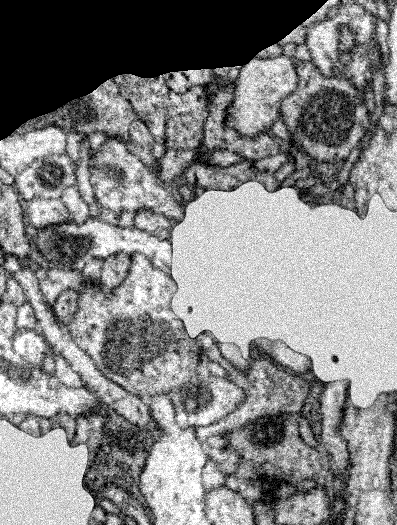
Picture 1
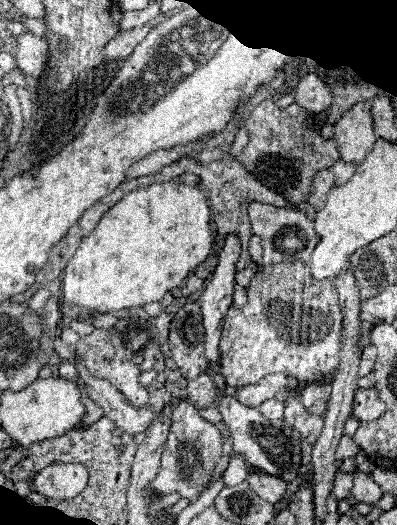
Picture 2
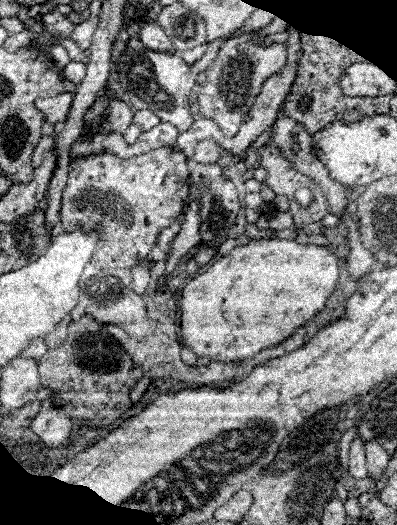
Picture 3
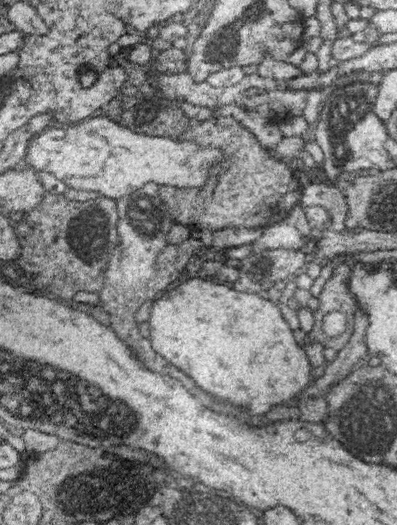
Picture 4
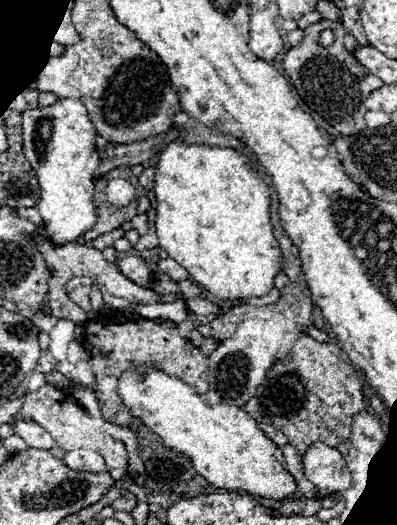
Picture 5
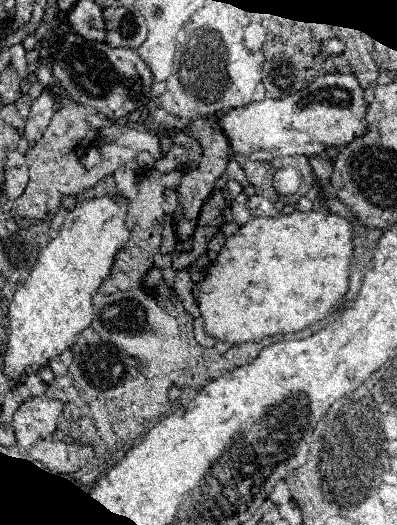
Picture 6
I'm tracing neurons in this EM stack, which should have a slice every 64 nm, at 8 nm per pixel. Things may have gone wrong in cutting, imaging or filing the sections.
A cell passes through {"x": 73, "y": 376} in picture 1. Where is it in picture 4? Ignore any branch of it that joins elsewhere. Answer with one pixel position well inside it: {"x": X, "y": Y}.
{"x": 231, "y": 77}

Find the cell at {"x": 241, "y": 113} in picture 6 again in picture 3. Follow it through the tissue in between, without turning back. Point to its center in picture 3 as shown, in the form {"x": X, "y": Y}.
{"x": 359, "y": 154}

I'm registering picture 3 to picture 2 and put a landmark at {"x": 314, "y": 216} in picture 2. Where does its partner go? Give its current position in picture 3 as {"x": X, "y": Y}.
{"x": 74, "y": 305}

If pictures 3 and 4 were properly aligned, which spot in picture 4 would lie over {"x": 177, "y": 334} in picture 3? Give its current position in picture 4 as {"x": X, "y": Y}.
{"x": 150, "y": 296}

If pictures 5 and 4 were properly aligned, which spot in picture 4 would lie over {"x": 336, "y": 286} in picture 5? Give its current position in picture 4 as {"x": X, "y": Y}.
{"x": 98, "y": 351}

